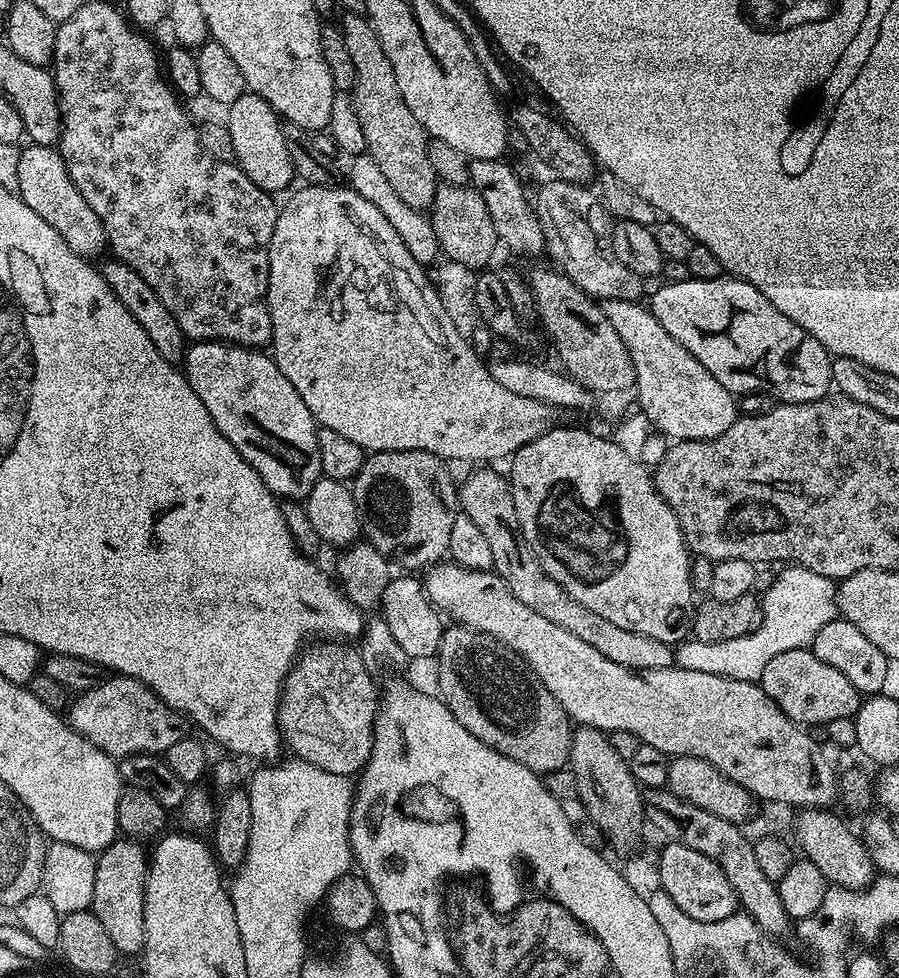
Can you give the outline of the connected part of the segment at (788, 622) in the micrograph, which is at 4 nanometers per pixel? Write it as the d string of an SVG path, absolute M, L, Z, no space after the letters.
M784 566L780 570L776 581L762 592L760 624L753 632L742 638L730 638L730 642L685 639L675 645L675 667L698 670L702 674L718 674L731 680L760 682L764 679L766 665L773 658L778 658L778 654L786 654L786 650L808 648L814 634L818 634L818 630L826 626L826 622L837 619L837 581L799 566Z

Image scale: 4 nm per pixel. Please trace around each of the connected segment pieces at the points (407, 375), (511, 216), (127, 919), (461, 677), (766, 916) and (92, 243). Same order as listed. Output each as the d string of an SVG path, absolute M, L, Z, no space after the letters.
M304 186L301 187L301 192L289 202L288 205L279 209L276 225L274 226L274 234L272 241L268 247L268 257L270 258L270 266L268 267L268 309L270 310L270 318L272 319L272 343L270 345L271 355L276 361L278 370L282 370L282 374L286 374L286 378L290 378L290 386L294 386L294 390L298 390L298 398L302 398L302 402L306 402L306 406L310 410L310 414L316 419L317 425L320 428L329 428L338 434L343 434L346 438L350 438L350 442L358 442L358 446L364 449L365 453L371 454L373 452L393 452L394 450L422 450L429 452L435 456L439 456L445 462L453 462L452 460L480 460L476 462L496 462L492 460L500 460L511 458L515 456L517 450L522 446L526 446L530 442L534 442L534 438L538 438L542 434L546 434L551 428L557 427L558 415L557 409L547 404L546 402L536 401L534 398L522 397L519 394L514 394L513 391L506 390L501 383L496 382L494 375L492 375L489 365L480 361L483 360L478 355L475 347L469 344L465 333L461 331L457 324L455 324L450 317L447 316L446 310L443 309L442 302L439 300L437 292L437 285L428 280L425 269L418 261L411 257L411 254L406 250L406 246L402 242L402 238L390 222L386 220L385 214L378 210L374 203L368 202L366 198L362 197L351 186L345 188L334 188L335 186Z
M478 159L469 161L470 182L473 188L480 193L483 202L487 206L490 218L494 221L497 241L518 253L530 256L544 252L544 231L540 220L536 216L531 199L516 176L515 172L503 159Z
M127 838L113 840L109 848L96 856L96 869L94 870L94 898L90 911L102 922L110 942L114 942L117 953L124 957L135 957L143 953L146 942L146 906L144 905L144 888L148 885L149 853L144 853L145 845Z
M448 626L442 634L439 660L440 669L436 672L436 680L440 683L439 699L444 701L450 714L454 714L454 718L458 718L458 722L462 722L462 726L474 734L474 738L486 742L486 746L498 750L498 754L506 754L506 758L522 762L522 766L537 774L557 772L567 765L574 731L573 721L569 720L566 710L562 710L558 698L554 698L554 694L542 686L540 679L516 652L481 632Z
M667 787L654 788L644 792L644 814L649 825L652 824L660 832L668 835L667 839L674 844L690 846L690 850L698 850L698 854L706 854L718 866L722 866L722 874L730 878L730 886L734 886L739 907L769 937L780 938L787 930L790 919L777 885L758 866L758 858L754 858L754 843L744 837L744 828L730 822L726 818L718 818L718 814L710 814L710 810L702 810L685 800L679 800Z
M29 143L20 153L18 158L18 188L17 193L42 218L42 222L50 222L54 230L74 250L74 254L85 258L92 256L103 257L108 248L108 235L94 210L86 203L86 198L78 194L78 186L70 182L70 174L62 162L59 151L55 147L47 148Z

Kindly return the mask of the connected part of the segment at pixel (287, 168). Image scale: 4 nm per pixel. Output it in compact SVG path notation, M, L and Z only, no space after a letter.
M245 90L242 98L238 98L233 104L227 105L226 123L230 130L230 142L234 142L234 162L258 186L269 194L277 194L288 183L293 182L294 173L292 168L288 141L284 137L284 124L281 117L276 115L275 110L257 92Z

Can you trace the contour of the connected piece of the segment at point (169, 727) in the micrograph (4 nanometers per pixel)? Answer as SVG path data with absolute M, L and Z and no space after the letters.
M119 674L109 675L96 689L79 693L69 703L66 719L82 738L113 758L163 754L174 742L185 739L190 729L190 721L183 712L175 712L141 680Z

